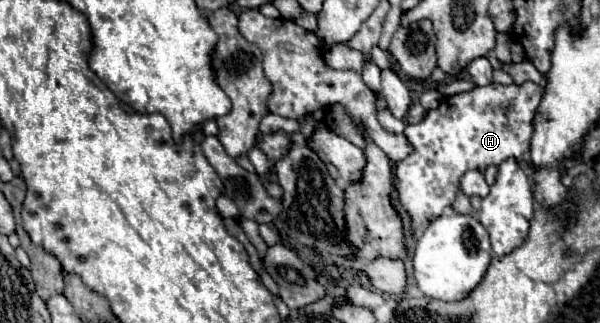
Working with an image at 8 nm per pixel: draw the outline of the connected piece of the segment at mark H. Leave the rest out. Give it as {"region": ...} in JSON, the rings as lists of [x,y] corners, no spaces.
{"region":[[[526,82],[522,86],[516,86],[516,84],[478,86],[470,92],[450,96],[452,100],[442,100],[438,108],[426,114],[424,122],[416,126],[410,126],[410,124],[406,126],[404,134],[410,140],[414,152],[396,164],[396,178],[398,178],[400,202],[412,216],[412,224],[416,230],[420,230],[420,226],[424,226],[428,220],[442,216],[452,206],[454,196],[460,192],[460,176],[466,170],[474,170],[474,168],[484,170],[490,164],[498,166],[508,156],[514,156],[522,166],[532,168],[528,150],[530,150],[530,138],[534,130],[532,120],[542,100],[542,92],[544,92],[544,84],[534,84],[534,82]]]}

